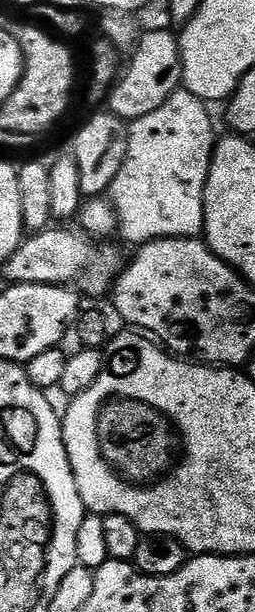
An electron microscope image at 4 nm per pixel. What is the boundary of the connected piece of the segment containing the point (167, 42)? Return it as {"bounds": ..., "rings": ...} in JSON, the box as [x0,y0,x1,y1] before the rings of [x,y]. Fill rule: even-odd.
{"bounds":[107,29,181,122],"rings":[[[165,29],[142,32],[137,47],[131,53],[133,62],[129,70],[113,85],[107,98],[108,112],[121,117],[125,122],[138,121],[143,115],[151,115],[155,107],[163,107],[169,96],[177,92],[181,79],[181,43]],[[125,75],[125,78],[124,78]]]}

